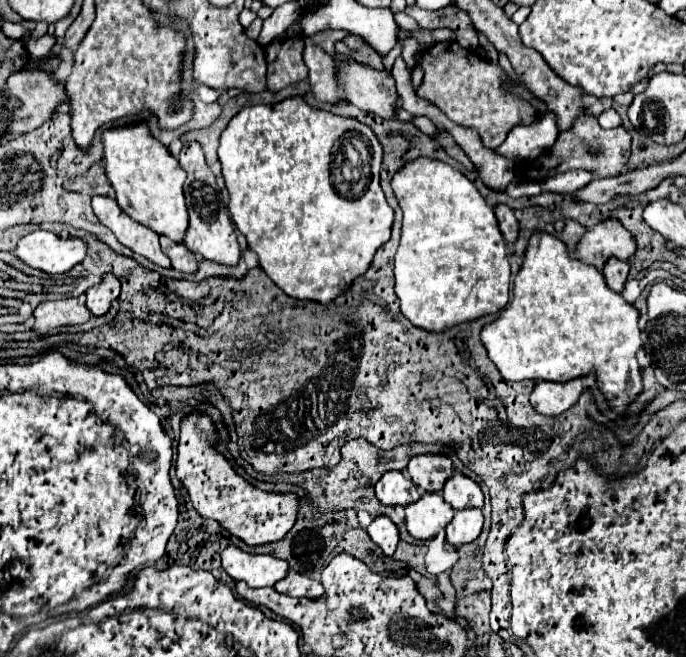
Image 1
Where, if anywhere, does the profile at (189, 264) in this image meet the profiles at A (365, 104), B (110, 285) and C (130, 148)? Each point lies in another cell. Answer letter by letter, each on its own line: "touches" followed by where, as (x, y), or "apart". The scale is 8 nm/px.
A: apart
B: apart
C: touches (170, 240)

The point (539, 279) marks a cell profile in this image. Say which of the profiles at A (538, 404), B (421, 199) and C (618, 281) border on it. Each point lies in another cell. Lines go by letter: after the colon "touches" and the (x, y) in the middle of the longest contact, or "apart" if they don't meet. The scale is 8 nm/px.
A: touches (558, 381)
B: touches (508, 300)
C: touches (606, 285)

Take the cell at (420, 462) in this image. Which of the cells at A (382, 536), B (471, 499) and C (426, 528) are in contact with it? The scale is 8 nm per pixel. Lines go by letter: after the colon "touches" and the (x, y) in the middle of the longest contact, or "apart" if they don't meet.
A: apart
B: touches (446, 481)
C: touches (432, 492)

